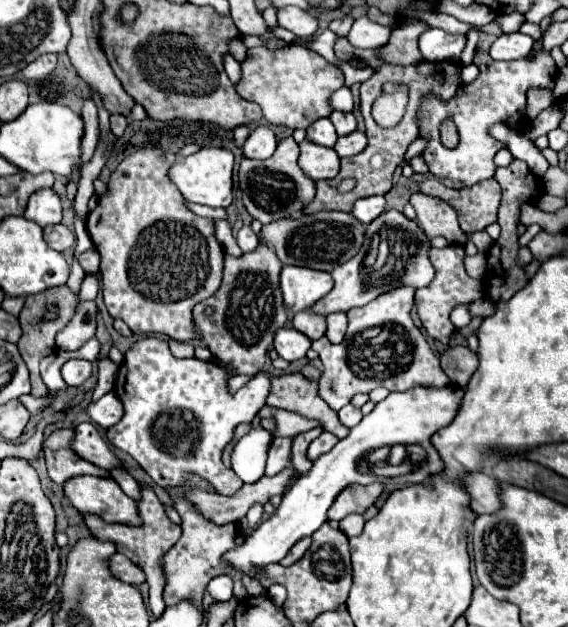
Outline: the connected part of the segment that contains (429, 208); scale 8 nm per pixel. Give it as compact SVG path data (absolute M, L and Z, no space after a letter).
M411 194L409 202L417 212L417 222L431 238L443 236L449 244L465 246L467 234L461 230L453 206L449 206L441 198L425 194Z

